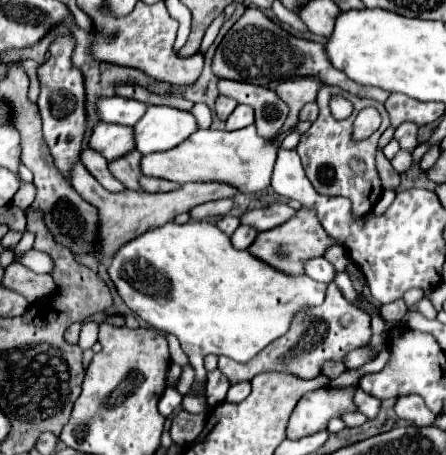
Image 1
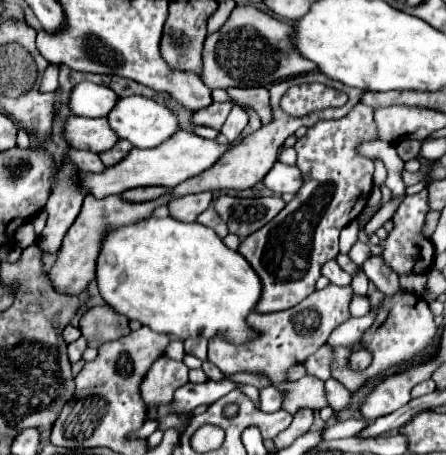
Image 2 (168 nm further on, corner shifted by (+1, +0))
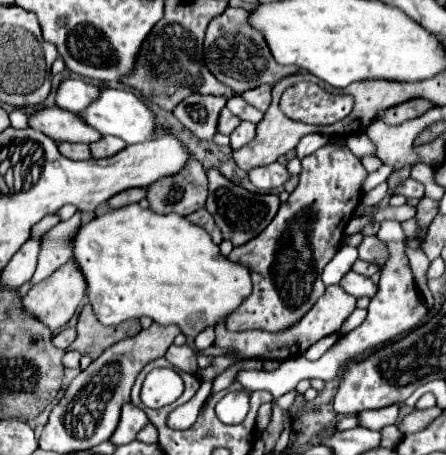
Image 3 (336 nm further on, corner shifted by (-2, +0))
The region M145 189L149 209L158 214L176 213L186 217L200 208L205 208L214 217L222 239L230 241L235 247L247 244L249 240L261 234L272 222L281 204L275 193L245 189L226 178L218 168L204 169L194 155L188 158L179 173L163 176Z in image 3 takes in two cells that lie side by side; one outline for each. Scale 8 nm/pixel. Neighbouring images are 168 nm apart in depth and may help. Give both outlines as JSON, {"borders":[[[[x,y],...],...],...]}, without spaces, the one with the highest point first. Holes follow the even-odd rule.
{"borders":[[[[191,155],[179,173],[163,176],[145,188],[149,209],[158,214],[176,213],[186,217],[205,208],[208,197],[206,172],[202,163]]],[[[218,168],[207,169],[208,197],[205,210],[212,214],[216,226],[220,229],[222,239],[228,240],[235,247],[247,244],[256,238],[272,222],[281,204],[277,194],[258,192],[254,189],[245,189],[230,181]]]]}

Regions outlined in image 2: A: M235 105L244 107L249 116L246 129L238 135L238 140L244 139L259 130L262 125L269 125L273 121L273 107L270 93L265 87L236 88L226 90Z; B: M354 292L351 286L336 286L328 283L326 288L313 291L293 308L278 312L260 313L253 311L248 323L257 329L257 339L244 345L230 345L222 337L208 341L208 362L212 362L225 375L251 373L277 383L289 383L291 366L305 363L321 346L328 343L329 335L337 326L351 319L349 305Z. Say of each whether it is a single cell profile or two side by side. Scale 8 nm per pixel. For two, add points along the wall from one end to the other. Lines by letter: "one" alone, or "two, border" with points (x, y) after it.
A: two, border (244, 107), (250, 108), (262, 124)
B: one

